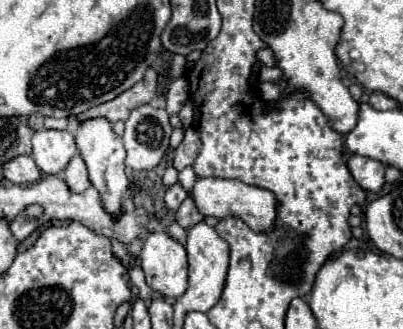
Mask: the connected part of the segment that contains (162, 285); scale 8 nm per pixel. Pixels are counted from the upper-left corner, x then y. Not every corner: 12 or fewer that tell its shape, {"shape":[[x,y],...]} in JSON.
{"shape":[[165,232],[141,250],[147,284],[165,298],[187,290],[187,252]]}

